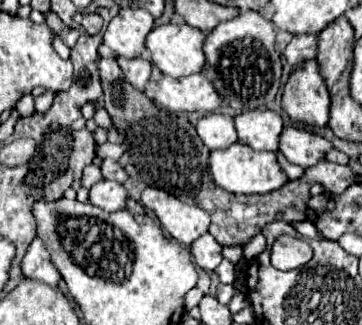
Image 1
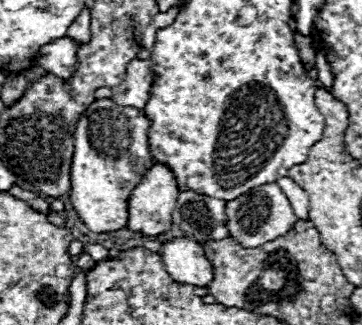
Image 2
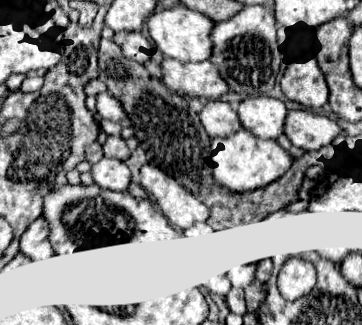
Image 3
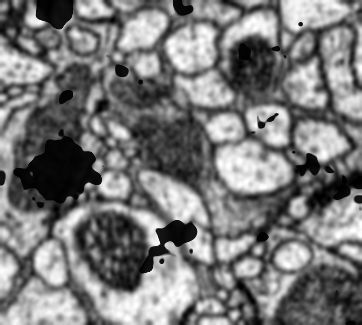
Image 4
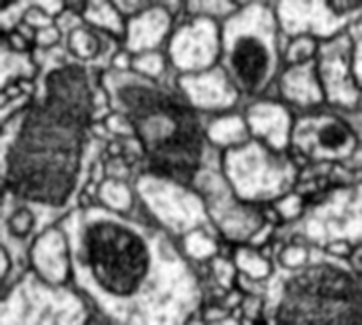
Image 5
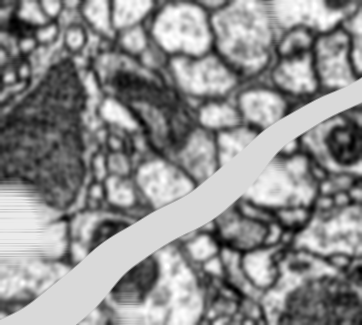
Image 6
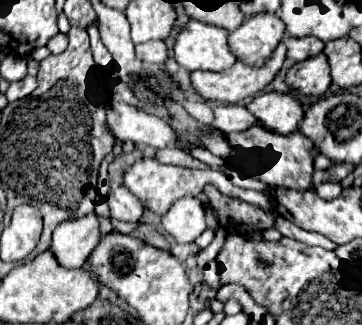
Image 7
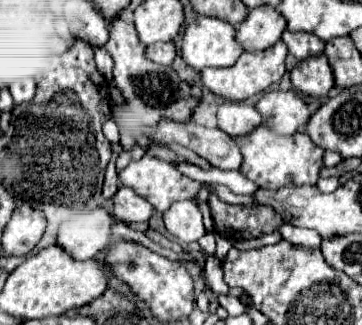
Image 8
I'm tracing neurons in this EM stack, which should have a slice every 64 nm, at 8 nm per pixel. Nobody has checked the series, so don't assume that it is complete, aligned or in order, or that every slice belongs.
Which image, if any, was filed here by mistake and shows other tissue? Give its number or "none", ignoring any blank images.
2

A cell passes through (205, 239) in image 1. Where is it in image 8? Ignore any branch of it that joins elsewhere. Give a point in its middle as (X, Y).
(185, 222)

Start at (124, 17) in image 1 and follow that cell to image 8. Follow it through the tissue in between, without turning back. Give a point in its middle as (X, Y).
(158, 19)

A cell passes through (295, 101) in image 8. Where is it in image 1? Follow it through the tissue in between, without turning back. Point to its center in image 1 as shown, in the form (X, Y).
(261, 130)

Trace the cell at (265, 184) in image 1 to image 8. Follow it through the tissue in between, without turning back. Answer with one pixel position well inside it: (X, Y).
(272, 161)

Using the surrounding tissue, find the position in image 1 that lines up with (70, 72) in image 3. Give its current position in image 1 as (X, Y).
(73, 92)

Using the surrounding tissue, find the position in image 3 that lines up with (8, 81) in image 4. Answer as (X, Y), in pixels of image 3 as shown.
(11, 65)

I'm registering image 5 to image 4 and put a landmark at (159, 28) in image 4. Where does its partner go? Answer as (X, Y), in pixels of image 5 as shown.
(159, 30)

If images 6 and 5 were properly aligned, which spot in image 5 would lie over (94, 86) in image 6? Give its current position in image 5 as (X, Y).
(104, 100)

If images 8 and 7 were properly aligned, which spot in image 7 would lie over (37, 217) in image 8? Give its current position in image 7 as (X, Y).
(36, 215)

